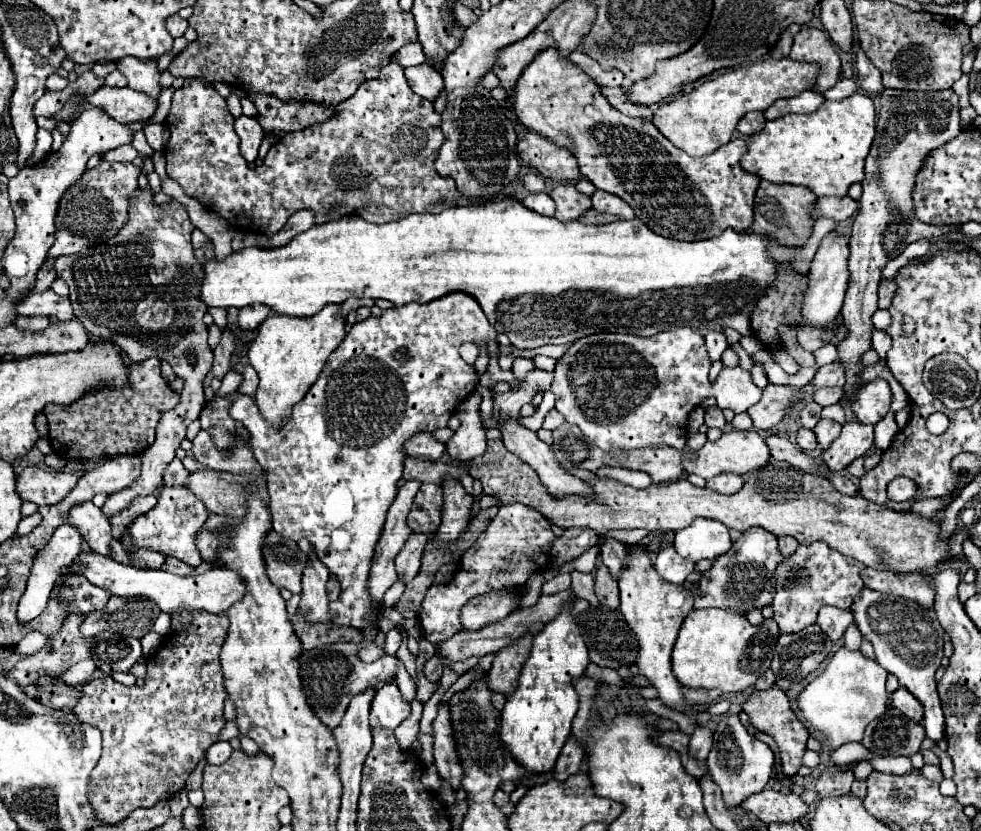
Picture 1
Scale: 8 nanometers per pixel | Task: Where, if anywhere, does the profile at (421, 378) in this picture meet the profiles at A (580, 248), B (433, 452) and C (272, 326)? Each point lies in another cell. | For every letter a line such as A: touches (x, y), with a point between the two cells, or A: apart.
A: touches (452, 291)
B: touches (411, 436)
C: touches (302, 395)

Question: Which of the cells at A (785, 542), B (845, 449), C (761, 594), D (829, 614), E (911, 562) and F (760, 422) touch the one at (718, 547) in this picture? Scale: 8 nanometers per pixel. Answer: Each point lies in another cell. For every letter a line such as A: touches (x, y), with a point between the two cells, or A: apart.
A: apart
B: apart
C: touches (724, 552)
D: apart
E: touches (705, 517)
F: apart

